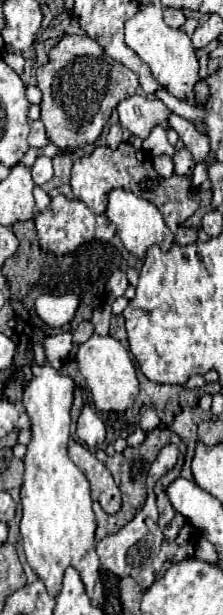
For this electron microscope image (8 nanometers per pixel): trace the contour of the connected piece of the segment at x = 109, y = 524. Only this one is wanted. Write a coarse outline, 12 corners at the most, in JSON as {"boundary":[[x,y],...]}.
{"boundary":[[164,427],[124,449],[116,515],[98,513],[96,539],[122,529],[146,501],[146,473],[170,443]]}

